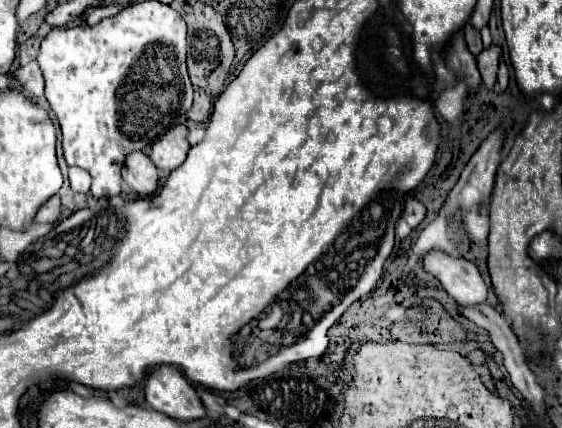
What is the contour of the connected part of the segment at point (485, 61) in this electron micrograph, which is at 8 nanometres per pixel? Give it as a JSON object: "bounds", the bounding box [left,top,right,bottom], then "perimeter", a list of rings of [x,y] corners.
{"bounds":[477,45,501,89],"perimeter":[[[491,45],[489,49],[483,49],[479,53],[479,57],[477,57],[477,67],[479,67],[479,73],[483,77],[483,85],[487,89],[493,89],[493,85],[495,85],[497,67],[499,67],[499,55],[501,55],[501,49]]]}

